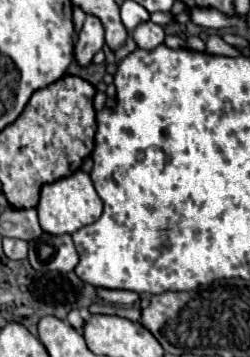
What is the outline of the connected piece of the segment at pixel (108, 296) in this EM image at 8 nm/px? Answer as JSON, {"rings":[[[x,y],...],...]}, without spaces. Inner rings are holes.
{"rings":[[[97,289],[97,297],[107,303],[115,303],[115,305],[131,305],[139,299],[137,293],[121,291],[121,289]]]}

